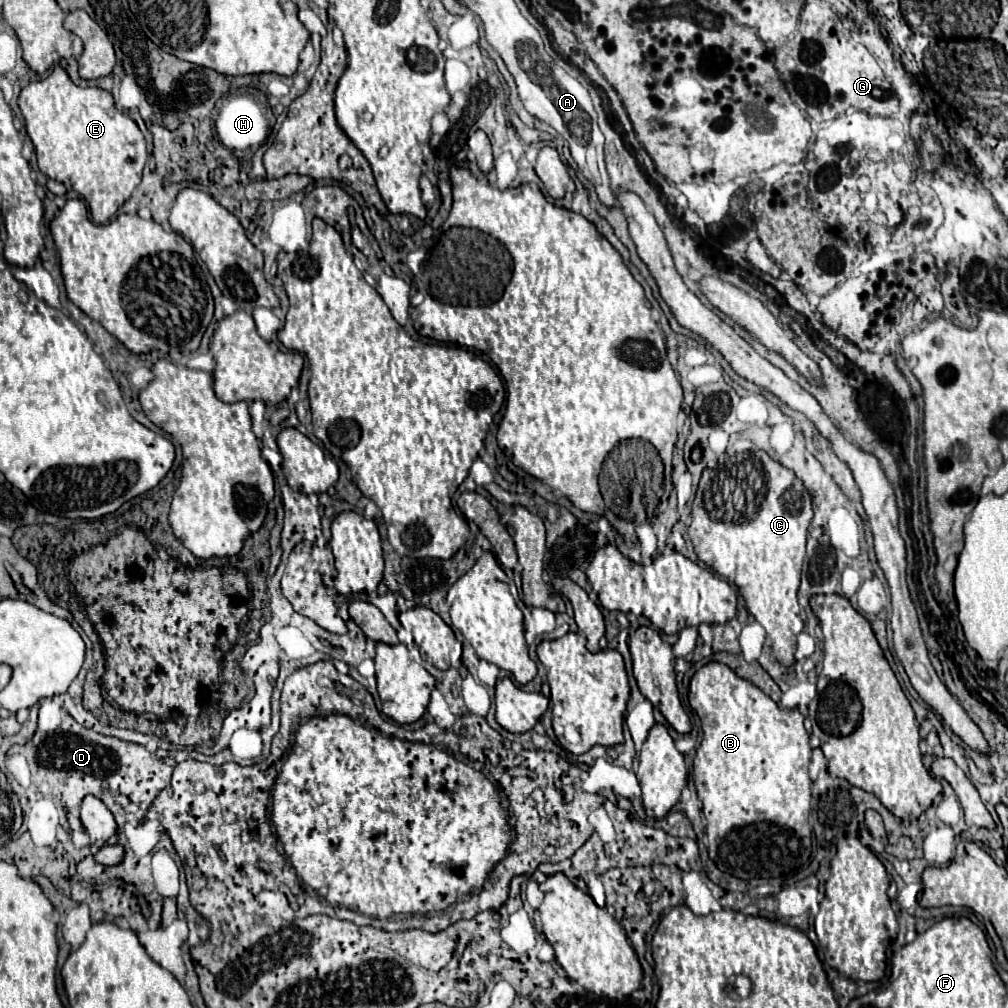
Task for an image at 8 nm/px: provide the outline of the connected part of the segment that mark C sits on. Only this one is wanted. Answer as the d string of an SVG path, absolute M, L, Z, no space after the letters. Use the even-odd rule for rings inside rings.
M748 450L728 454L720 464L702 472L692 506L692 524L688 526L688 536L694 544L696 556L726 580L732 578L746 600L748 612L766 630L776 660L784 666L794 664L796 636L804 628L796 592L800 586L802 560L806 556L806 534L810 520L812 504L802 480L796 478L790 468L774 462L764 450Z

